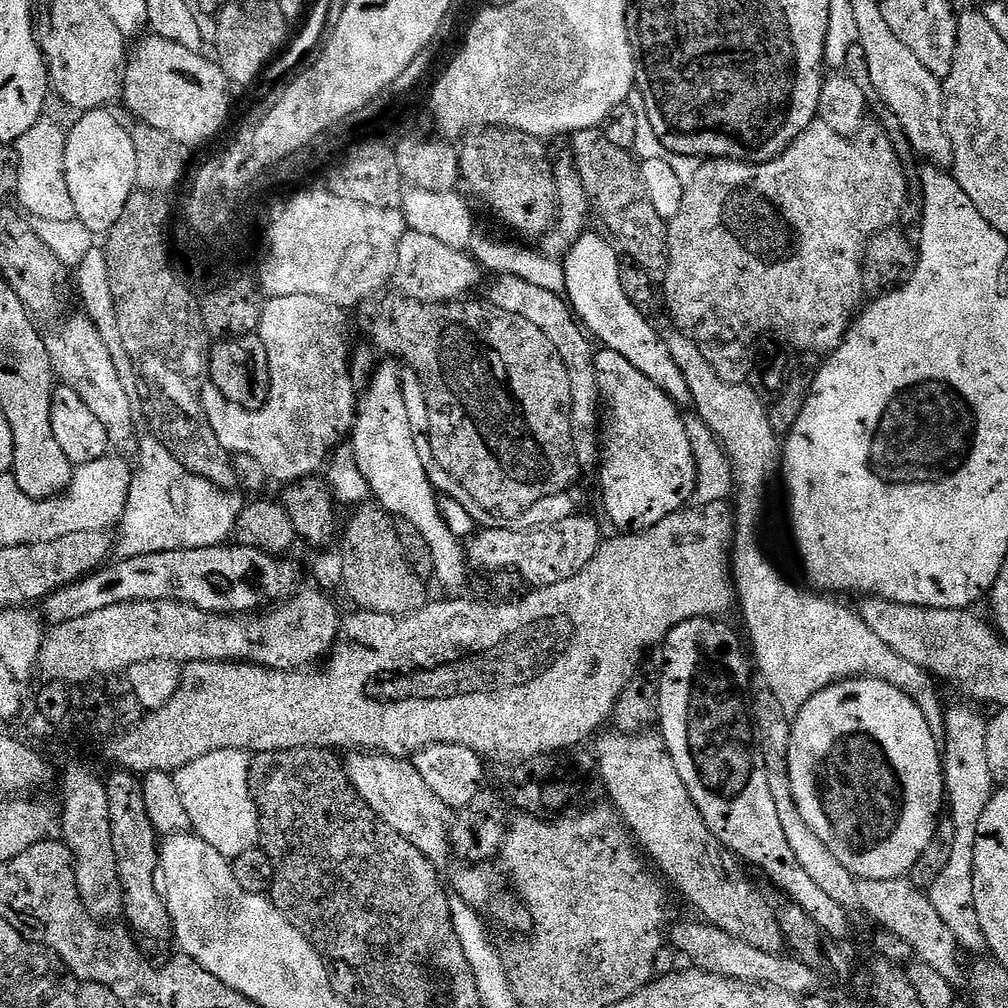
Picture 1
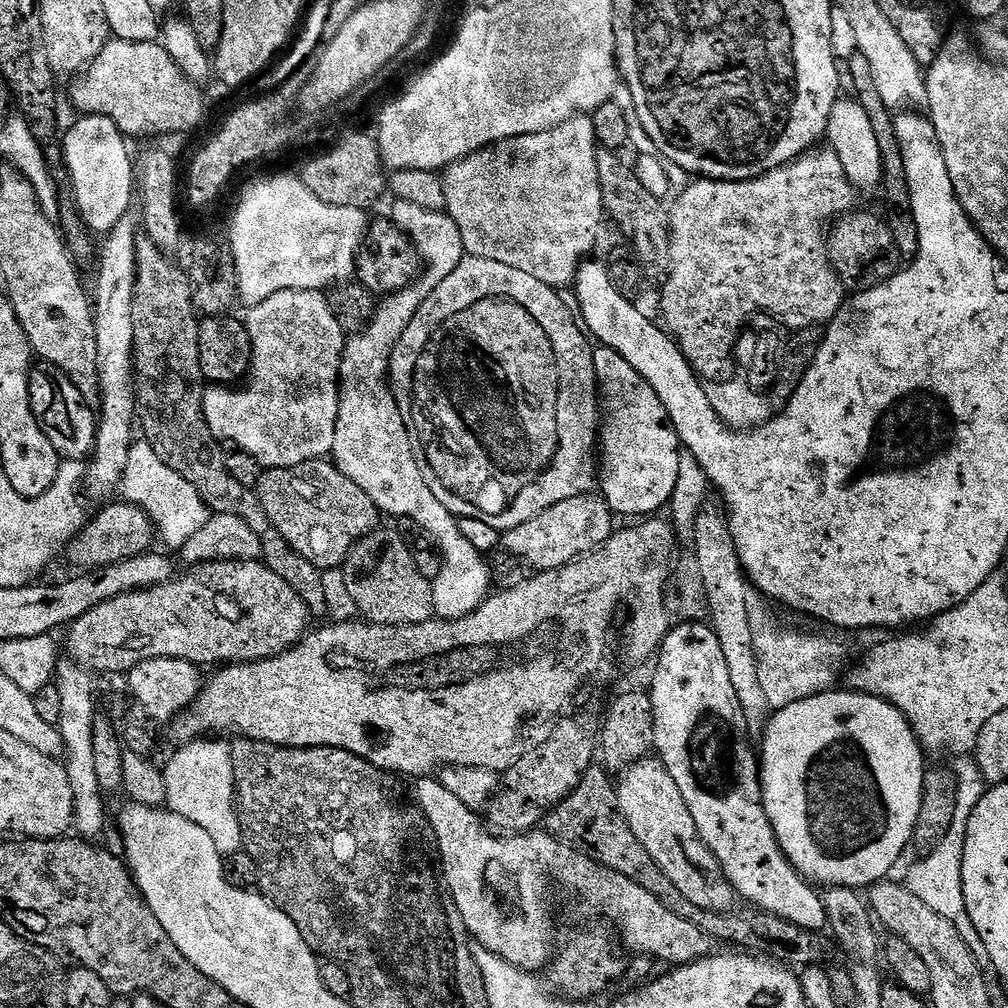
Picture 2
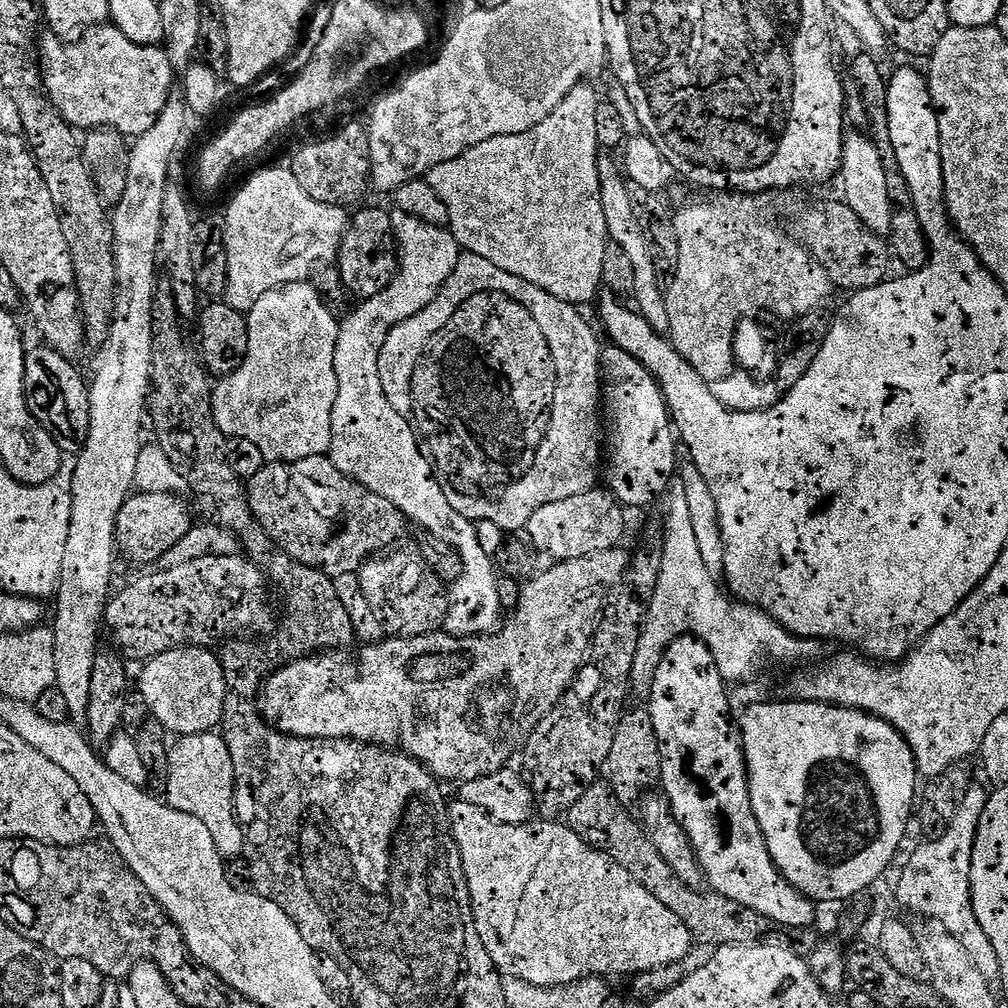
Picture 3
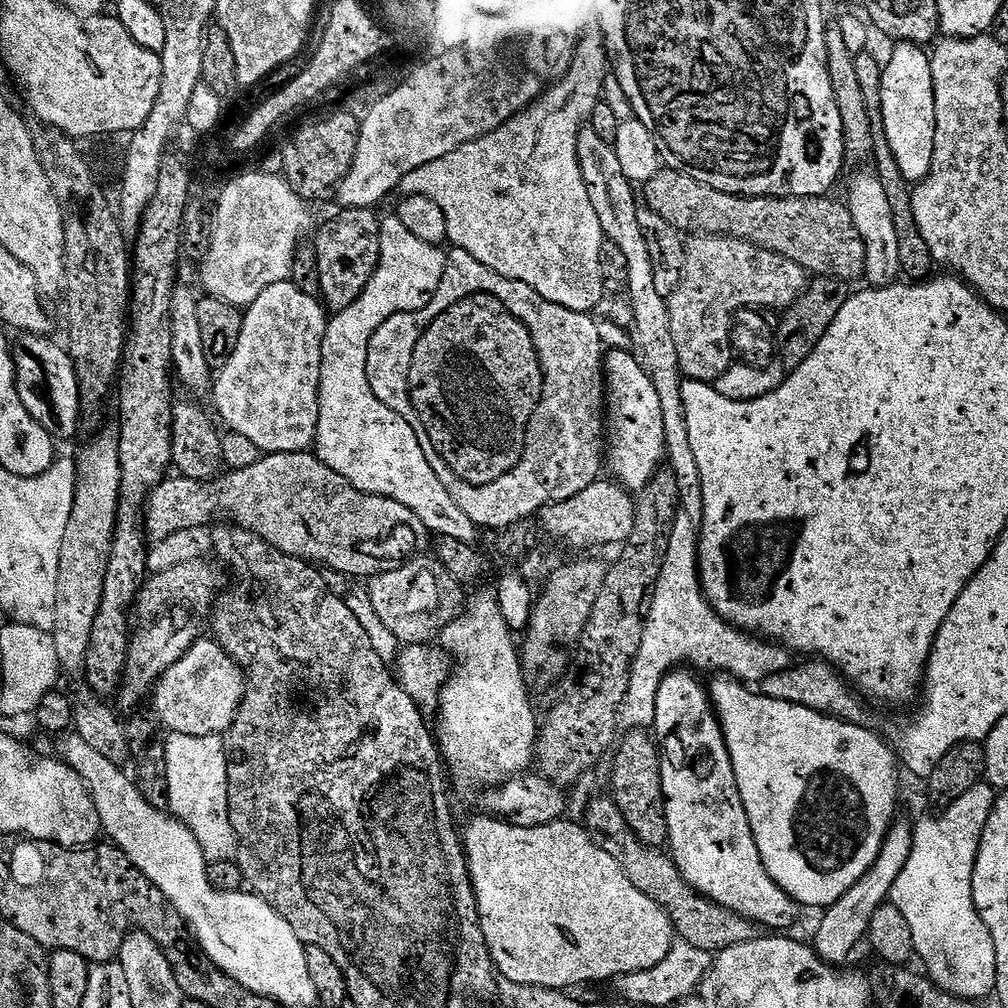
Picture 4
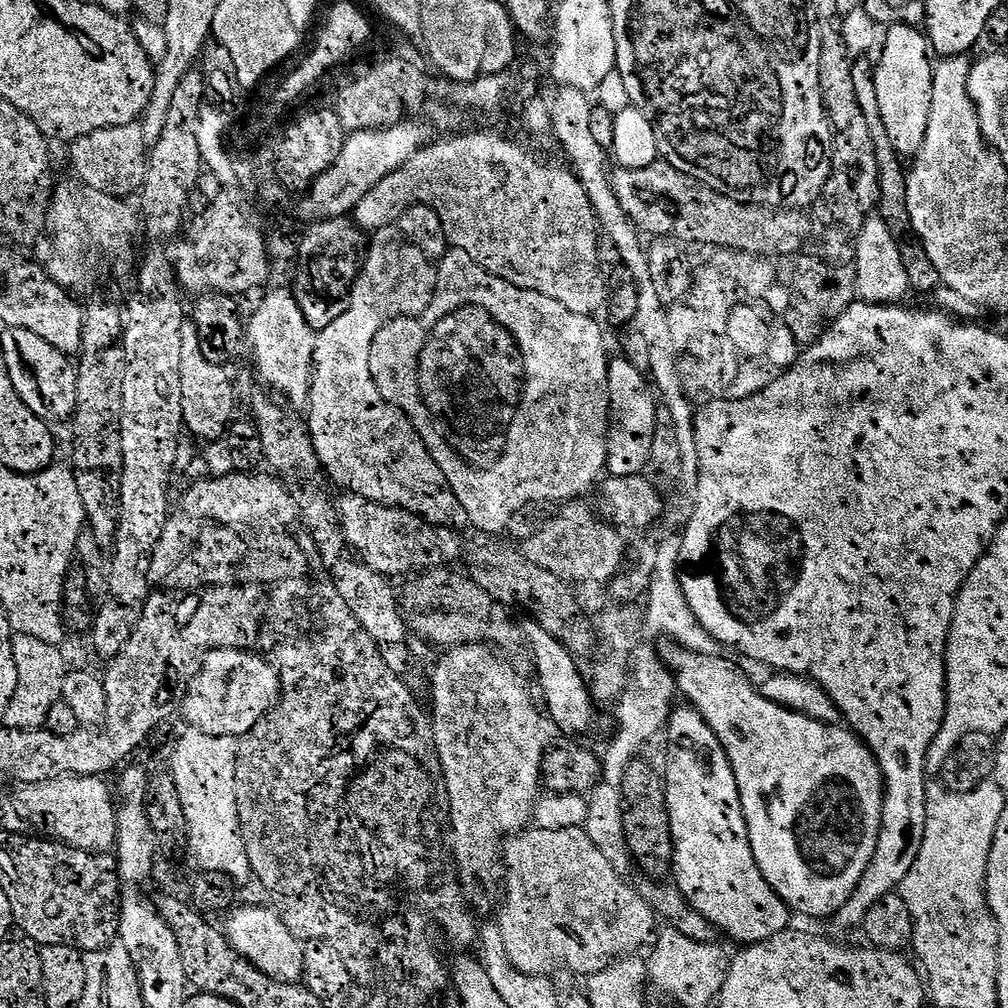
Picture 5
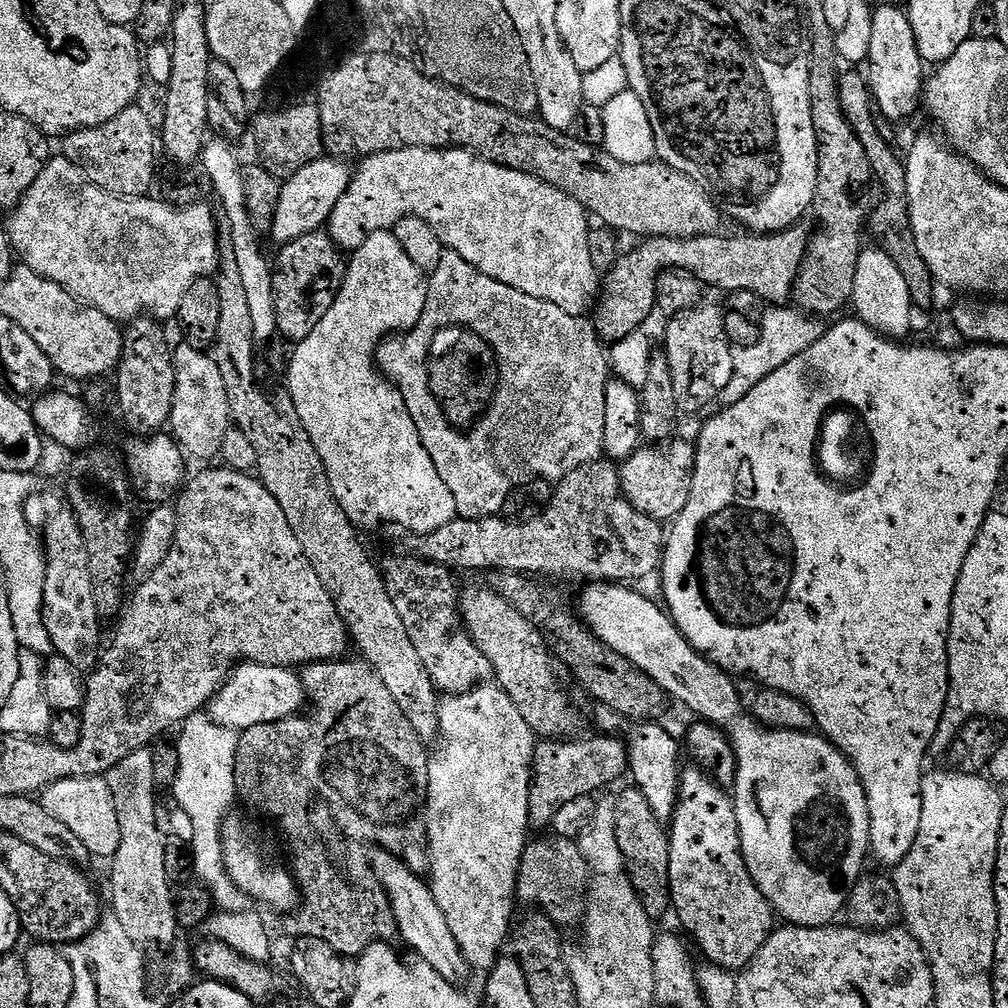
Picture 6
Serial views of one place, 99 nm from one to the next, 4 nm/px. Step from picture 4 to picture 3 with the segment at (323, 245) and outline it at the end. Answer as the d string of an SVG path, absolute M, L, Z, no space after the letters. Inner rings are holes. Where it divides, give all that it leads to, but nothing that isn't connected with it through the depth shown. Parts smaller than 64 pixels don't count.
M361 207L348 221L348 228L340 243L339 281L349 297L360 302L374 298L396 277L398 249L396 235L392 230L392 212L384 208Z

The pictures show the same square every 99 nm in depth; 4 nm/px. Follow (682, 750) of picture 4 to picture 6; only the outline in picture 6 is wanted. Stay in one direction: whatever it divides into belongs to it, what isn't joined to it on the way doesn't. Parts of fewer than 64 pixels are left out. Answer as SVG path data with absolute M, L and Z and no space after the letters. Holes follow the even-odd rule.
M685 767L680 773L680 800L670 821L670 890L674 916L692 935L692 940L704 951L703 959L729 972L739 973L762 950L774 931L772 905L758 890L740 849L740 831L733 797L716 783L707 771Z

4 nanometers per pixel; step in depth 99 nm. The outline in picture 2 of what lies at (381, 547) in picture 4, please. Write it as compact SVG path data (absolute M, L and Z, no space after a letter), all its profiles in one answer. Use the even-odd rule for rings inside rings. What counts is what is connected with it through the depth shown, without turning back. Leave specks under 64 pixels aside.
M120 502L100 512L96 520L89 519L67 544L66 557L76 570L104 568L107 564L120 564L135 556L142 556L153 547L154 523L139 506Z

